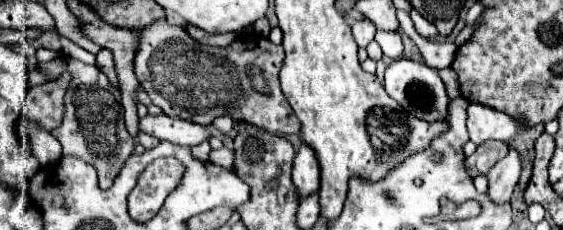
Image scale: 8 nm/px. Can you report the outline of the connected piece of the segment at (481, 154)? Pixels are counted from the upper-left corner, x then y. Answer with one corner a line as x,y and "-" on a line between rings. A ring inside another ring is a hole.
486,141
480,147
476,147
476,151
466,157
466,169
470,173
470,177
476,175
486,175
496,161
500,161
502,157
506,157
508,147
502,141

